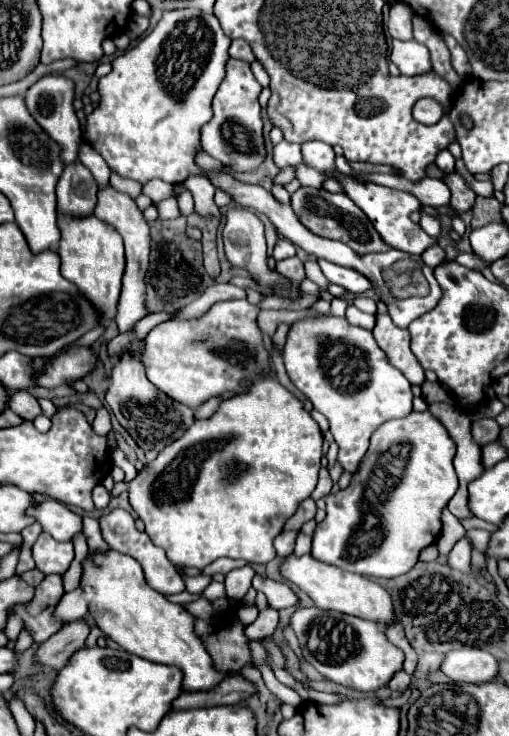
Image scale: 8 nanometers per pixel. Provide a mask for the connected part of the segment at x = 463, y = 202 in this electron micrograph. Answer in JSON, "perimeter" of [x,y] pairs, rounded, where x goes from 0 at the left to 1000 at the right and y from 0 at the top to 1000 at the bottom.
{"perimeter":[[[888,236],[888,239],[876,239],[872,247],[880,250],[884,261],[888,261],[888,272],[884,272],[884,280],[892,283],[892,288],[912,288],[919,283],[931,280],[931,269],[935,264],[912,250],[912,245],[904,242],[904,236]]]}

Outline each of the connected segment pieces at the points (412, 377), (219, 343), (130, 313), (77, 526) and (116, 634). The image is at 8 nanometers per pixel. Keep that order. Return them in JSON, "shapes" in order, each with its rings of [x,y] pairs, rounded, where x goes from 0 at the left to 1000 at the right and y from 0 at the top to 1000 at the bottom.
{"shapes":[[[[739,429],[739,443],[731,448],[747,473],[754,473],[762,492],[782,500],[806,522],[829,524],[837,511],[833,500],[821,495],[817,484],[806,476],[806,454],[794,446],[782,446],[766,429]]],[[[448,408],[420,413],[397,432],[389,435],[330,435],[299,446],[287,457],[287,476],[283,476],[283,495],[287,508],[306,527],[369,549],[373,554],[389,554],[405,543],[420,538],[436,538],[444,533],[483,535],[487,524],[515,514],[530,511],[530,484],[519,470],[519,451],[507,443],[507,418],[495,416],[487,408]]],[[[208,255],[208,258],[193,261],[193,277],[189,277],[185,293],[204,299],[204,302],[212,302],[216,307],[224,307],[224,313],[244,326],[248,370],[244,370],[244,380],[240,380],[240,399],[236,399],[228,440],[232,440],[232,451],[236,454],[263,451],[267,438],[295,427],[291,418],[287,418],[287,383],[283,383],[291,361],[295,361],[295,307],[279,296],[279,288],[267,280],[267,274],[251,264],[228,261],[224,255]]],[[[86,679],[59,693],[71,709],[114,736],[141,736],[161,723],[161,704],[118,682]]],[[[228,747],[173,755],[165,761],[165,780],[157,793],[169,799],[169,813],[177,818],[173,832],[196,856],[255,889],[310,902],[346,905],[361,916],[361,940],[409,940],[420,938],[440,921],[448,921],[444,913],[420,908],[401,870],[381,859],[385,840],[361,823],[338,821],[314,804],[299,802],[287,793],[275,764],[259,755],[236,753]]]]}

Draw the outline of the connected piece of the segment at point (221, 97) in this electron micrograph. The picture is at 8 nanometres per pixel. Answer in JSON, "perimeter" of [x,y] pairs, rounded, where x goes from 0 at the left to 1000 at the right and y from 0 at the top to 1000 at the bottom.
{"perimeter":[[[452,79],[444,87],[444,106],[436,109],[420,136],[417,149],[420,160],[397,171],[397,198],[401,204],[432,217],[440,226],[456,228],[460,234],[499,234],[523,215],[519,201],[519,166],[515,166],[515,147],[507,141],[507,128],[515,117],[495,103],[491,87],[479,82]]]}

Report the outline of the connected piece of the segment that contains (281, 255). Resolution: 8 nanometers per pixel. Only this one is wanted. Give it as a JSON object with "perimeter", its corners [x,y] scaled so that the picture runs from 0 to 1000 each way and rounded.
{"perimeter":[[[548,323],[536,340],[540,353],[554,353],[578,348],[578,332],[560,323]]]}

